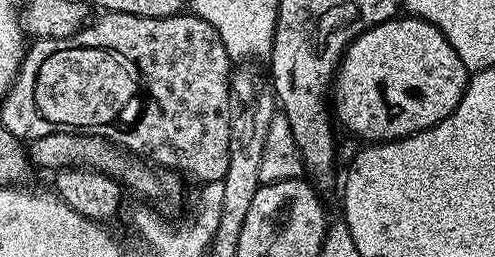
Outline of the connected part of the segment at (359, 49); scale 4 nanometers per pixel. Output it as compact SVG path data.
M396 17L376 27L370 27L365 33L361 33L348 45L346 53L343 54L343 61L339 64L337 78L333 84L333 111L340 124L343 122L357 138L363 139L359 141L366 141L368 144L385 143L388 139L404 139L407 135L416 135L419 131L429 129L440 123L445 117L449 117L449 113L453 113L457 109L457 105L467 88L469 72L466 65L461 61L461 57L457 57L453 45L449 45L446 37L433 24L426 23L424 19L418 17L406 18Z

